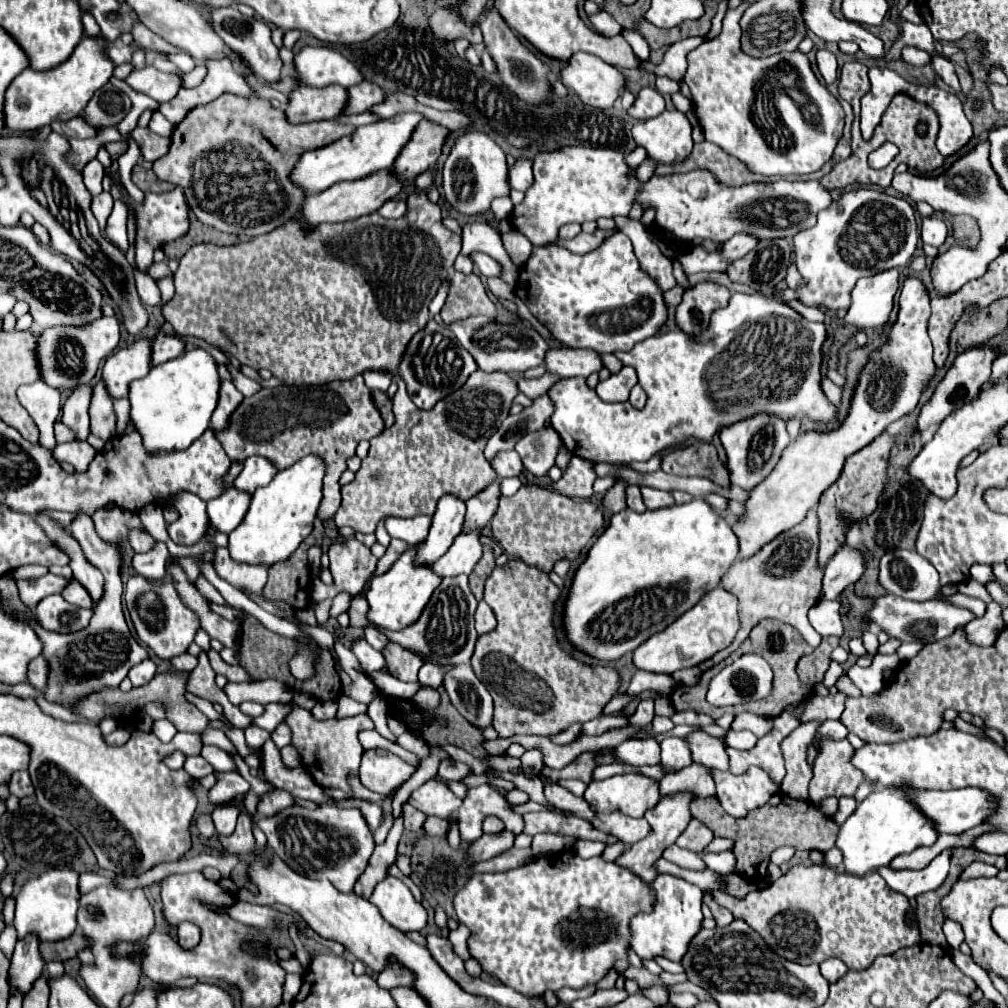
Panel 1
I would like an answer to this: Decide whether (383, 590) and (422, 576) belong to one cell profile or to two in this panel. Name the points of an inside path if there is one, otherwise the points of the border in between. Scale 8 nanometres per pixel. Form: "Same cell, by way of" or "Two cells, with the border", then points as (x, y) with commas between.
Same cell, by way of (386, 582)

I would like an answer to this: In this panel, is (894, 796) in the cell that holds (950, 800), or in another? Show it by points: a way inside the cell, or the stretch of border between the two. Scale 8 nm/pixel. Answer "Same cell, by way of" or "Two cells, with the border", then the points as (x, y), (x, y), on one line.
Two cells, with the border (911, 789), (909, 792), (906, 792), (907, 797), (922, 813), (922, 816), (927, 817), (933, 824), (939, 835)

